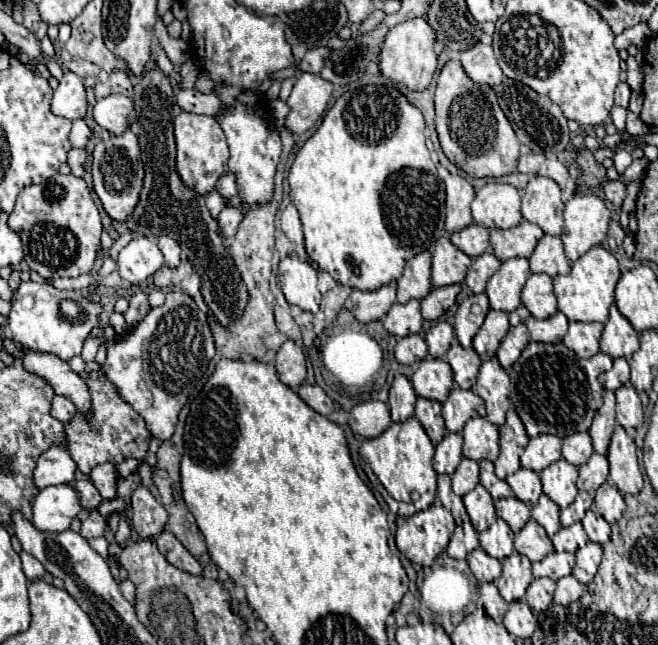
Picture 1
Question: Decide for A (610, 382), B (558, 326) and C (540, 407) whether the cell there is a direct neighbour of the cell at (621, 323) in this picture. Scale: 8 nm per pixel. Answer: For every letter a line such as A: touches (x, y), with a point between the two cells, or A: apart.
A: touches (620, 356)
B: apart
C: touches (606, 353)

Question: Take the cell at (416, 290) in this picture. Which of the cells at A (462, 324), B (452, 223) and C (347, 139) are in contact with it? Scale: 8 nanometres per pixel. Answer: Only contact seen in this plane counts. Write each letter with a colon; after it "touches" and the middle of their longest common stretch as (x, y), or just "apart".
A: apart
B: apart
C: touches (408, 259)

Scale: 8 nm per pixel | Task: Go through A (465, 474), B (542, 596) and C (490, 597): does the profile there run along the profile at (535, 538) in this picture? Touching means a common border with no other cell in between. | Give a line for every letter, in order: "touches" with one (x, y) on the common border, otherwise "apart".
A: apart
B: apart
C: apart

